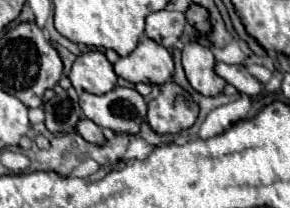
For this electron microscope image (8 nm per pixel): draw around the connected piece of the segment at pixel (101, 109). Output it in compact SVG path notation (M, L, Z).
M115 86L103 96L83 92L79 104L85 118L103 128L115 130L117 134L139 134L141 124L147 120L147 102L133 88Z

